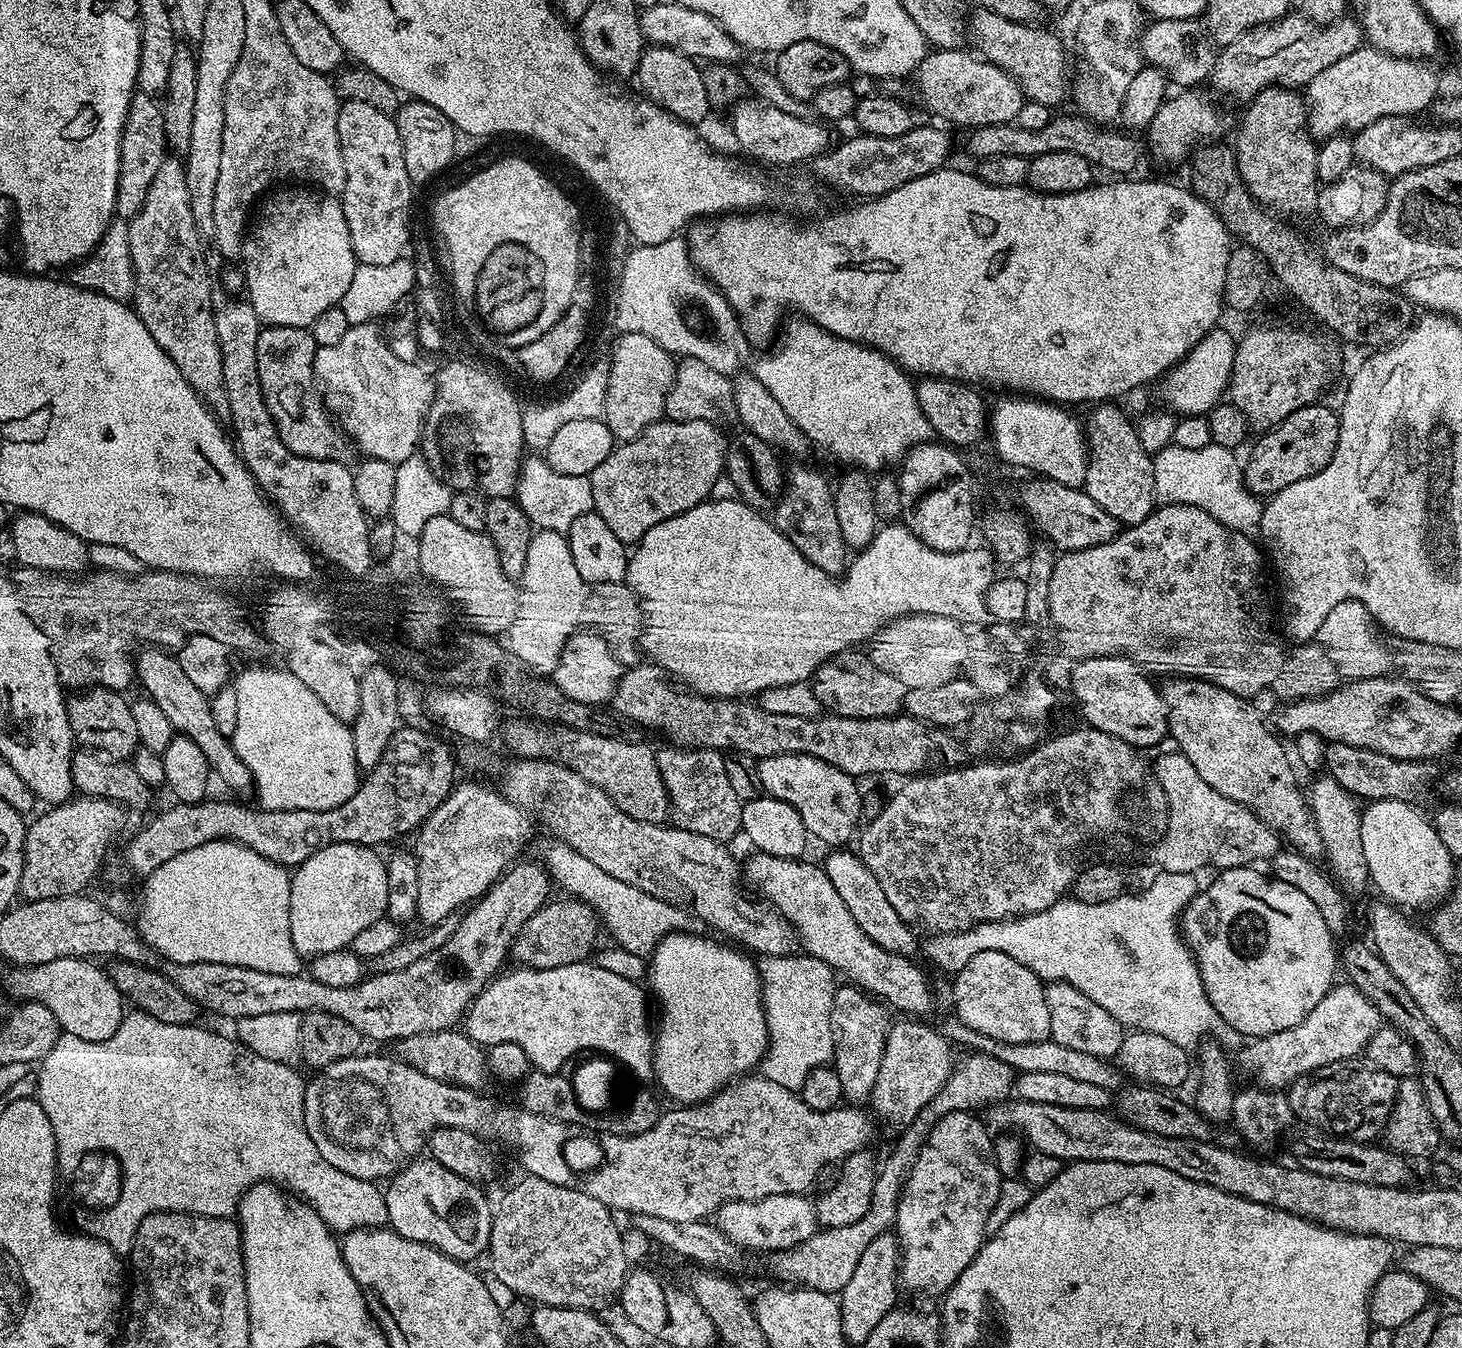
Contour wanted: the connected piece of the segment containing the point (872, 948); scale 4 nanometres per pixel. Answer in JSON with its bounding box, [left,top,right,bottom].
[742,850,932,1018]

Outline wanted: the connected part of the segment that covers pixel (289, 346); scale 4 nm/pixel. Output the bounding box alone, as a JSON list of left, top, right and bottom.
[258,327,354,465]

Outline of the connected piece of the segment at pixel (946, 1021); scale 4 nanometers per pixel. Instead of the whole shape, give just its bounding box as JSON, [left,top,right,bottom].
[938,1014,1126,1094]

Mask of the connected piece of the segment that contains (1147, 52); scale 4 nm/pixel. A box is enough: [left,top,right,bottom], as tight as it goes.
[1141,19,1218,90]

